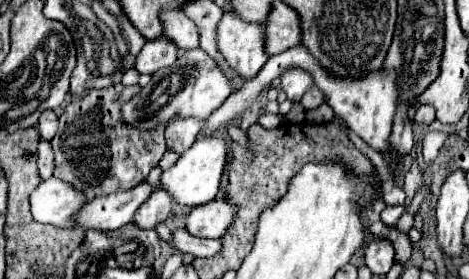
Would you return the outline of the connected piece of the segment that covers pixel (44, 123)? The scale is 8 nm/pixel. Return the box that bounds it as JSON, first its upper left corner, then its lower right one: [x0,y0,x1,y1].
[37,109,59,141]

